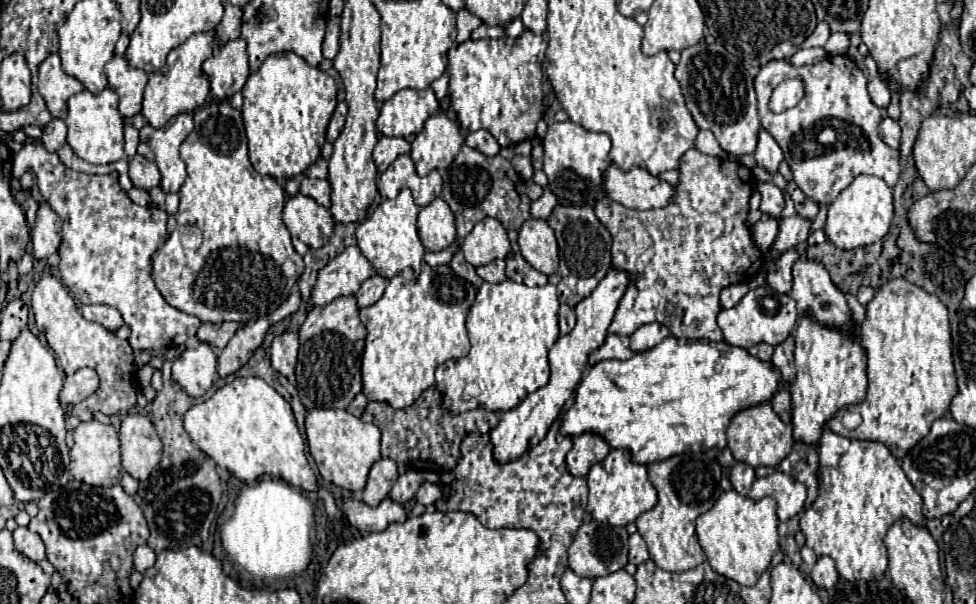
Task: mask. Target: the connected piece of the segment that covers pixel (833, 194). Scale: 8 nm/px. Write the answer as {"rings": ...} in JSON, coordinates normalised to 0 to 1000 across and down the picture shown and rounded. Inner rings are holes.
{"rings":[[[848,91],[842,104],[814,111],[807,98],[789,101],[779,111],[773,131],[777,157],[777,187],[781,210],[795,230],[803,250],[814,303],[836,336],[852,336],[879,290],[898,290],[912,310],[922,290],[920,250],[900,230],[900,204],[904,184],[891,167],[887,127],[869,91]],[[807,127],[820,127],[826,137],[826,157],[814,180],[791,187],[787,180],[789,154]]]}

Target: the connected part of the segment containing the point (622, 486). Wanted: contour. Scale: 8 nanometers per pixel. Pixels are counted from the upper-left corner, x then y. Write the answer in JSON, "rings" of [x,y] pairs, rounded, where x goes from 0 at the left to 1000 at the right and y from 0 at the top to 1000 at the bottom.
{"rings":[[[625,747],[619,763],[611,767],[602,793],[602,839],[600,846],[607,853],[609,863],[621,866],[621,869],[633,869],[641,873],[654,859],[654,853],[666,846],[674,833],[674,820],[670,803],[664,793],[662,770],[654,770],[645,763],[645,753],[641,747]]]}

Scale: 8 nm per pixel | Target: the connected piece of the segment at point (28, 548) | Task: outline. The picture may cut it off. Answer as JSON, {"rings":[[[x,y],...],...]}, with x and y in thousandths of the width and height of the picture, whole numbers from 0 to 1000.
{"rings":[[[16,873],[16,879],[14,879],[14,899],[16,899],[16,909],[23,919],[27,919],[29,925],[33,925],[37,932],[41,932],[47,922],[43,892],[37,882],[33,882],[29,873]]]}

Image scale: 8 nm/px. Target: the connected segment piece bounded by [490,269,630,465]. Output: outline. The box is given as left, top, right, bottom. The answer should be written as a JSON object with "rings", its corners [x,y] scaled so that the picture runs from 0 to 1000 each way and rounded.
{"rings":[[[625,445],[623,455],[617,462],[617,469],[613,469],[609,485],[605,492],[600,492],[596,502],[592,502],[592,508],[588,508],[590,525],[592,525],[590,541],[582,555],[574,558],[561,584],[561,598],[564,598],[561,637],[543,651],[527,677],[514,684],[510,704],[502,714],[502,733],[506,737],[506,763],[508,767],[518,770],[523,763],[533,760],[535,753],[539,753],[539,747],[549,740],[559,724],[564,704],[572,694],[578,671],[586,661],[588,641],[594,634],[594,627],[602,608],[605,584],[611,581],[619,568],[623,541],[625,541],[629,518],[631,518],[631,508],[633,508],[633,498],[637,495],[643,472],[645,472],[645,452],[643,449]]]}

